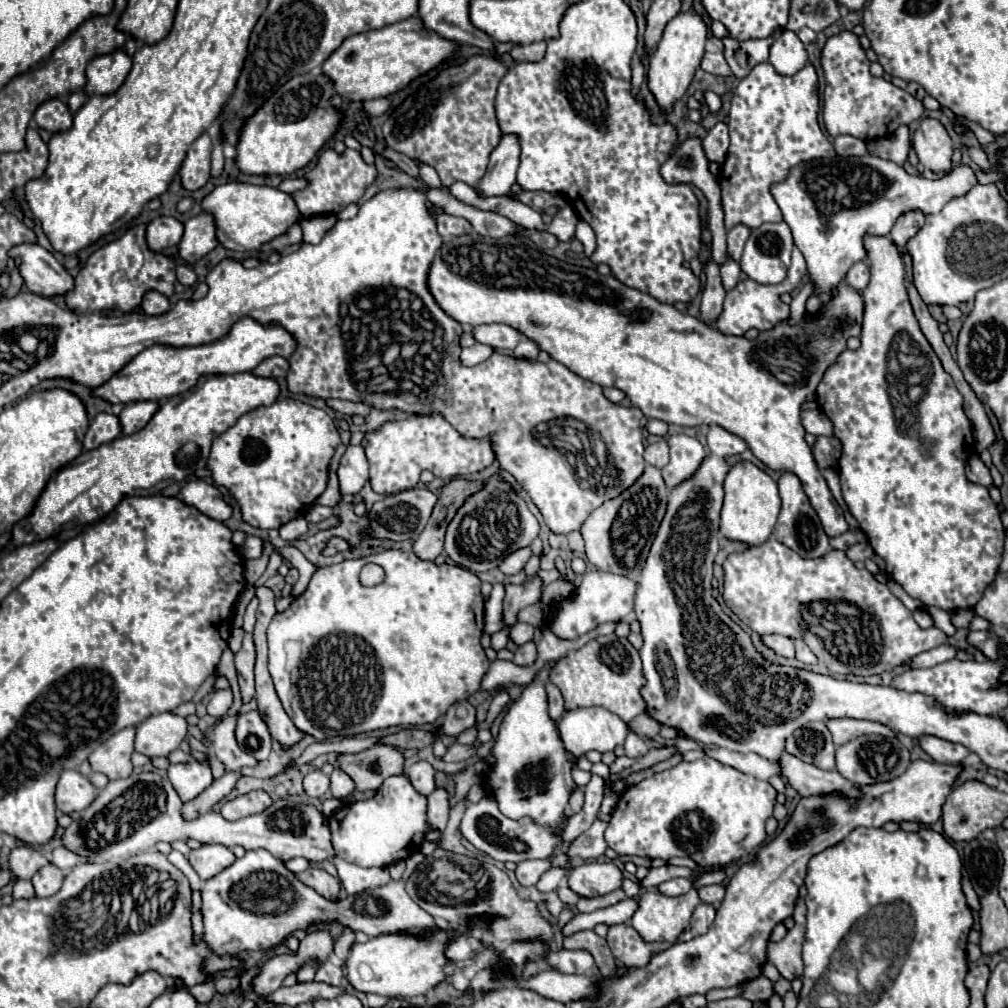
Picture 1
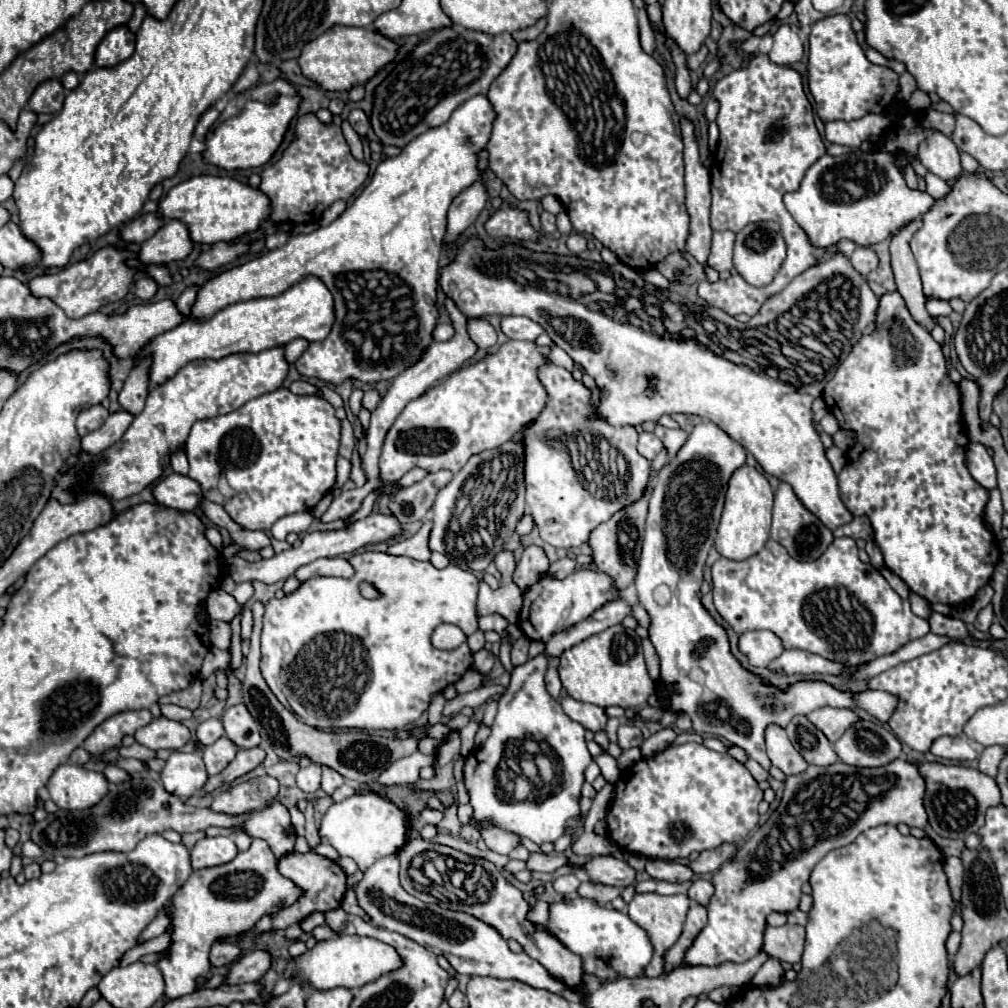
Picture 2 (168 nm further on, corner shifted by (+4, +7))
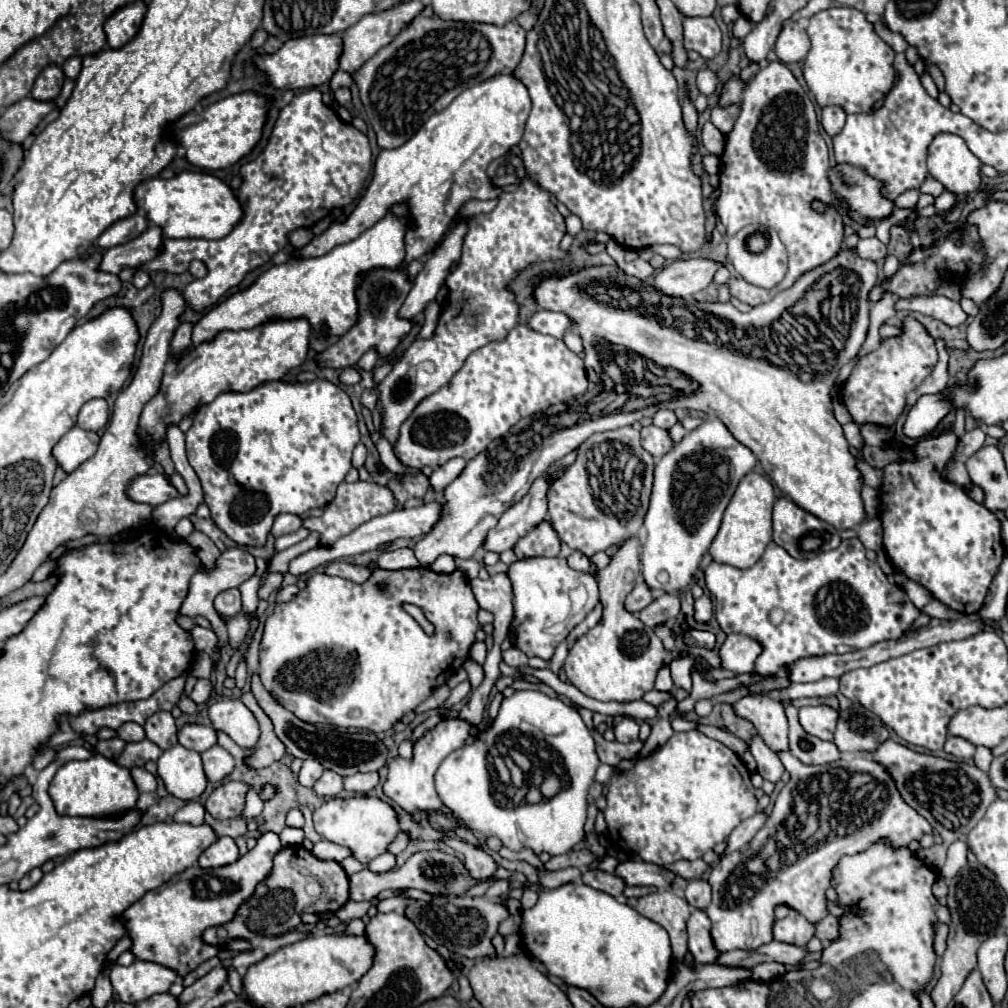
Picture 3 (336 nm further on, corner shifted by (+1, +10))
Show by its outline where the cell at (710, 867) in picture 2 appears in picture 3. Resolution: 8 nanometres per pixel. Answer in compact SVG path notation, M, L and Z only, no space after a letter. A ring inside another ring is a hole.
M758 810L752 818L746 818L744 822L740 822L740 826L736 826L736 830L732 830L732 834L728 838L728 850L726 850L726 854L744 848L754 838L754 834L764 826L766 818L768 816L762 810Z

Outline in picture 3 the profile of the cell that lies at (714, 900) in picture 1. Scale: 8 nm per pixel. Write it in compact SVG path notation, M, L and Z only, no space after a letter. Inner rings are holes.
M690 880L684 890L684 898L692 908L706 910L710 904L710 884L706 880Z

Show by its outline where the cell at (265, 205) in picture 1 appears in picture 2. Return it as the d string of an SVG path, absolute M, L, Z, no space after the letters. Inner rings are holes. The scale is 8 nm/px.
M199 175L173 187L163 203L159 203L159 213L163 217L175 217L183 221L189 227L191 239L195 243L213 245L257 231L259 225L269 217L269 197L265 197L261 189L241 183L233 177Z

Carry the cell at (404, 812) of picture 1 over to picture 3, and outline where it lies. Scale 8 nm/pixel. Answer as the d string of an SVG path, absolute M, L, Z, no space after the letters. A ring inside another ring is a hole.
M352 796L352 798L330 798L314 812L314 828L320 836L340 846L352 850L354 858L360 862L370 862L378 854L386 852L386 846L398 836L400 826L396 812L390 804L370 798L370 796Z

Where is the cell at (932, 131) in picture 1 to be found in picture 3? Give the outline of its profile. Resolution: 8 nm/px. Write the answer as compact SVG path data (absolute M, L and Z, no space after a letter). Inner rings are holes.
M938 134L928 148L928 172L948 192L966 196L982 186L982 162L956 134Z

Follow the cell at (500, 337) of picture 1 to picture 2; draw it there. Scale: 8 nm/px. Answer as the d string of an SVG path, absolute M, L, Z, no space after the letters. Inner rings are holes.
M501 317L501 331L509 339L535 341L543 333L543 327L539 327L535 321L527 317Z

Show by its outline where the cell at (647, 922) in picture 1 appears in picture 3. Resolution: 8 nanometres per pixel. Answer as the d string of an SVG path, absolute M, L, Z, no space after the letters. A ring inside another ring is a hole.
M658 890L638 898L636 910L642 916L650 918L652 922L660 924L670 934L674 960L680 962L688 950L688 936L686 936L686 920L690 916L688 902L676 896L672 890Z

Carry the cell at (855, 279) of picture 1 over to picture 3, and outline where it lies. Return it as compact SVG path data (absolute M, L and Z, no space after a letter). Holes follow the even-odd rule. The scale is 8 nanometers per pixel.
M874 236L874 238L864 238L858 242L858 256L870 258L874 262L882 262L886 258L886 246Z

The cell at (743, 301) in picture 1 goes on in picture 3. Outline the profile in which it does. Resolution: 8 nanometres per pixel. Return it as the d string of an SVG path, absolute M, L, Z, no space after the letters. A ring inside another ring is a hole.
M770 62L750 84L742 84L738 78L726 82L720 104L730 102L740 102L742 112L720 156L720 222L726 226L728 236L748 224L776 226L790 260L786 278L772 290L756 288L742 278L728 280L734 298L756 306L770 302L780 290L790 288L804 272L832 260L842 250L844 224L834 204L836 194L828 180L828 148L818 130L814 104L786 64ZM814 198L828 198L822 212L812 208Z

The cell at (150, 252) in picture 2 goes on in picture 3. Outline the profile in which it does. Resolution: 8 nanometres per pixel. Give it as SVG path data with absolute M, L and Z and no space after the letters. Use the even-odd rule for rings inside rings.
M150 224L138 238L126 242L126 244L108 248L102 254L100 270L108 272L108 274L120 274L120 270L124 270L124 268L136 268L136 266L156 258L160 244L162 244L162 230L156 224Z

